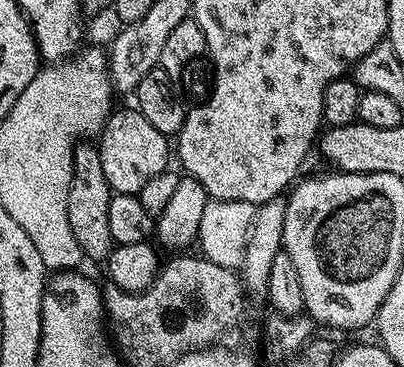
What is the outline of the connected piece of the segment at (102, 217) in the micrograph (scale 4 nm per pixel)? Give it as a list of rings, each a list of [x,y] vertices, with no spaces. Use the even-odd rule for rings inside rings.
[[[83,140],[74,147],[74,171],[68,188],[68,224],[72,224],[72,236],[80,244],[87,259],[105,260],[114,250],[112,231],[108,225],[108,204],[112,191],[108,176],[104,176],[104,164],[100,164],[100,152],[93,141]]]

